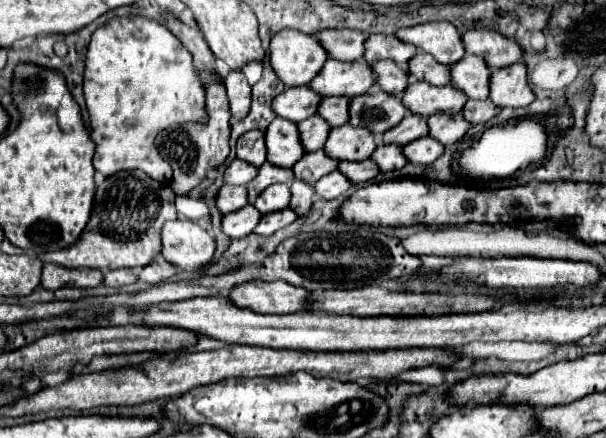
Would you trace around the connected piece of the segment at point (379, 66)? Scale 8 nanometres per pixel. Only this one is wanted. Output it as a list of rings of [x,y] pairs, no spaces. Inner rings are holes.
[[[389,59],[373,63],[371,69],[373,69],[375,77],[377,77],[377,85],[379,85],[385,93],[389,93],[389,95],[393,95],[393,97],[401,97],[401,95],[403,95],[403,91],[405,91],[405,87],[407,87],[407,77],[409,77],[405,69],[401,69],[399,65],[395,65],[395,63],[389,61]]]

